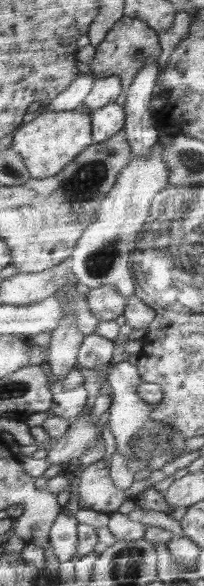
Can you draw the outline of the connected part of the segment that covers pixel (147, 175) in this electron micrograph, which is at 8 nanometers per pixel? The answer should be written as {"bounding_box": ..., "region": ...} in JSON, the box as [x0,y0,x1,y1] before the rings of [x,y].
{"bounding_box":[68,142,170,301],"region":[[[160,142],[156,143],[145,156],[129,157],[128,165],[117,175],[116,185],[101,202],[92,225],[81,236],[73,255],[68,260],[70,271],[77,282],[90,289],[116,286],[126,301],[132,295],[137,295],[134,292],[136,287],[134,277],[128,267],[130,251],[134,249],[136,239],[140,239],[138,233],[142,225],[146,223],[148,215],[151,215],[152,197],[166,188],[166,181],[169,181],[169,178],[170,171],[163,158],[163,145]]]}

